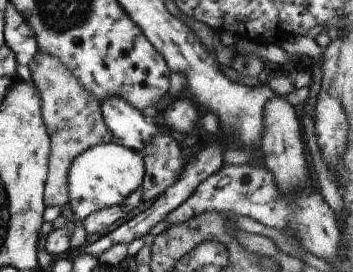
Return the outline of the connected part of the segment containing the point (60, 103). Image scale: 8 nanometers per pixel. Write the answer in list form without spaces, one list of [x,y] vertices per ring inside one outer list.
[[[36,50],[27,63],[30,81],[38,89],[42,101],[40,110],[43,125],[50,139],[48,170],[42,193],[44,207],[67,203],[67,172],[72,160],[86,149],[97,144],[112,141],[110,131],[105,127],[100,112],[100,103],[73,77],[59,58],[47,52]]]

